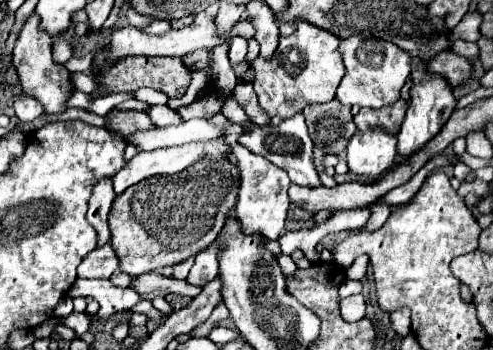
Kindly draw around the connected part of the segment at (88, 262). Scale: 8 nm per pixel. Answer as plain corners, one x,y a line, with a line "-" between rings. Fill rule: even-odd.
110,243
90,251
78,265
78,277
82,279
108,279
118,269
118,257

